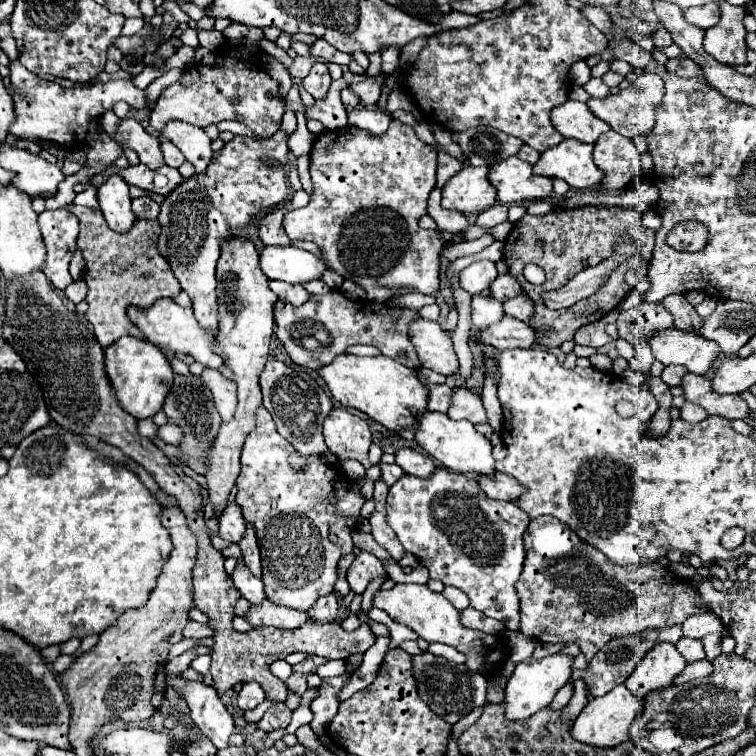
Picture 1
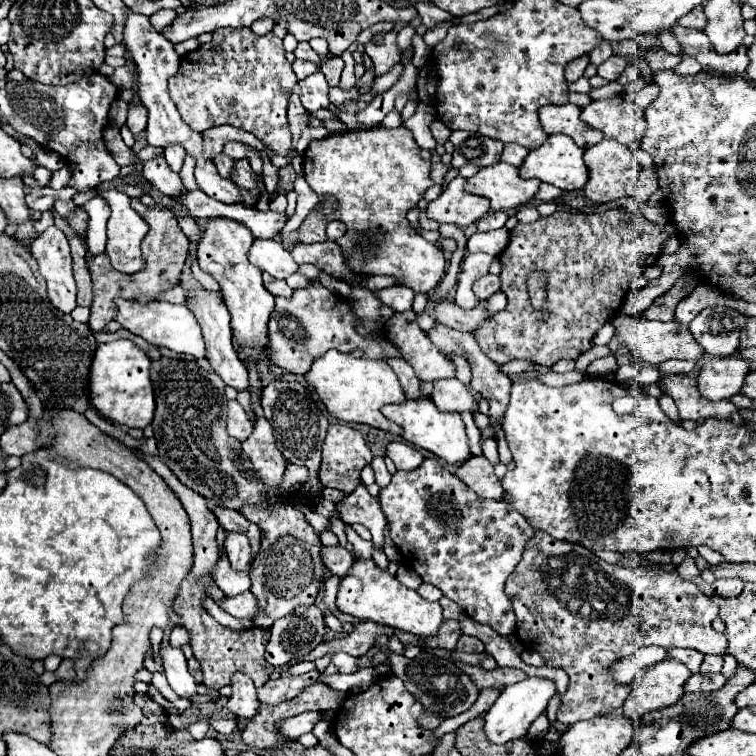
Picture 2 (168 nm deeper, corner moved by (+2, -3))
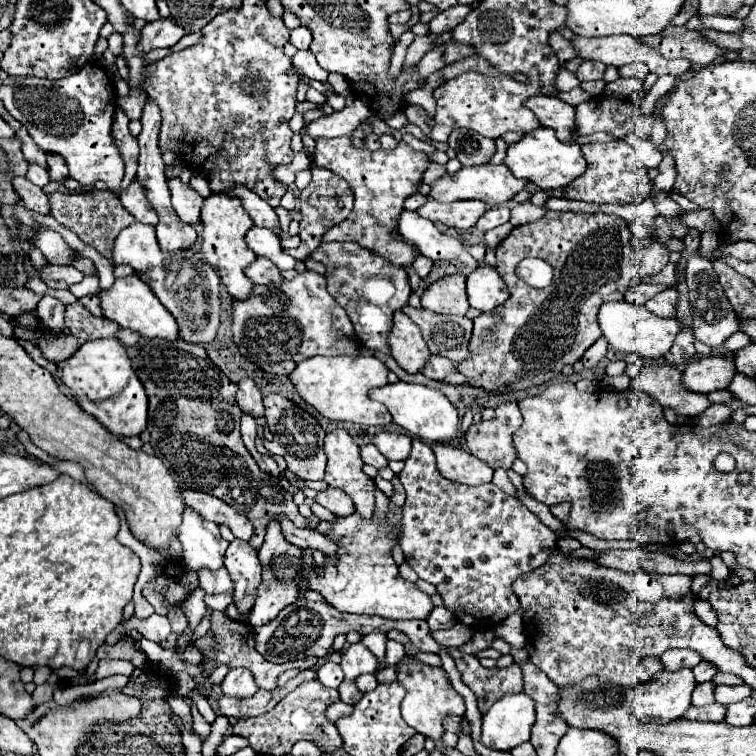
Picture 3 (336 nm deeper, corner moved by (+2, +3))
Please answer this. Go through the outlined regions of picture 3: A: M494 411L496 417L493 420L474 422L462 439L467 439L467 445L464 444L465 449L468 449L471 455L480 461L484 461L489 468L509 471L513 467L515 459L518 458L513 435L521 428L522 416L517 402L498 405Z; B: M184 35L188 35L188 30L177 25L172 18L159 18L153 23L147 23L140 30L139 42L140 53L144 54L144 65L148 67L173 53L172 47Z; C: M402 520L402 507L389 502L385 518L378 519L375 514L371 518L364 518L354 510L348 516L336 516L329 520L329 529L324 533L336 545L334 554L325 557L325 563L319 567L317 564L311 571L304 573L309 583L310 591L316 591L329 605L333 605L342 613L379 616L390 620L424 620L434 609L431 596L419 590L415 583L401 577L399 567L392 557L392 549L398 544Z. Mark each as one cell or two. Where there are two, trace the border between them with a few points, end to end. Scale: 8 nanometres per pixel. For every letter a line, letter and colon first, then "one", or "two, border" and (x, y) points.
A: one
B: two, border (171, 48), (169, 46), (151, 48), (144, 54)
C: one

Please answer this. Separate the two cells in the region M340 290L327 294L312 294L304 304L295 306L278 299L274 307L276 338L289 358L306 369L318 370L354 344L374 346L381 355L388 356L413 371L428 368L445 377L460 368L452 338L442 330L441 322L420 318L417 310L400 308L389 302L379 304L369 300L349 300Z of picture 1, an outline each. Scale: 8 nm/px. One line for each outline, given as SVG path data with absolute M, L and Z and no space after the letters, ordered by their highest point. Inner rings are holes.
M330 290L327 294L312 294L304 304L295 306L278 299L274 307L276 338L283 345L289 358L306 369L318 370L329 364L339 354L354 344L374 346L381 355L388 356L413 371L420 371L417 351L408 336L408 324L420 318L417 310L400 308L389 302L379 304L369 300L349 300L340 290Z
M418 318L408 324L408 336L417 351L420 366L447 377L456 374L460 365L452 338L441 326L439 321Z

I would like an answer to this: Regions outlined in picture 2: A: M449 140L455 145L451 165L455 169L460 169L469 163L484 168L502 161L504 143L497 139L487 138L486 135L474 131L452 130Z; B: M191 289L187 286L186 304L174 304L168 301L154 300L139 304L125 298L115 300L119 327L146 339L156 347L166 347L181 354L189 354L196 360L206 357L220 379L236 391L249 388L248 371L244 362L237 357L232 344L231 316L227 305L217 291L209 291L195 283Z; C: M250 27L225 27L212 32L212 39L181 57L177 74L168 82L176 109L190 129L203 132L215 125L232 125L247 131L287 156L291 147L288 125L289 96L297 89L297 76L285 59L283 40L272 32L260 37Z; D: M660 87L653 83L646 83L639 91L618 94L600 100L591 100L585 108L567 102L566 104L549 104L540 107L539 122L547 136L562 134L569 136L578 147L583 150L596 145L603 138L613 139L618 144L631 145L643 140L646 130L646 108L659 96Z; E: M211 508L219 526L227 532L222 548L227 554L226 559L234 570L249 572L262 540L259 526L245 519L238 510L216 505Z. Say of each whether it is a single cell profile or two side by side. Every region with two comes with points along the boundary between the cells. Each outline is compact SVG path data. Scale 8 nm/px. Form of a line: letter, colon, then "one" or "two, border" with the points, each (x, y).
A: one
B: two, border (186, 303), (186, 306), (192, 312), (200, 327), (206, 356)
C: one
D: two, border (582, 108), (579, 116), (590, 126), (598, 129), (604, 137)
E: two, border (227, 532), (241, 532), (248, 539), (253, 558)

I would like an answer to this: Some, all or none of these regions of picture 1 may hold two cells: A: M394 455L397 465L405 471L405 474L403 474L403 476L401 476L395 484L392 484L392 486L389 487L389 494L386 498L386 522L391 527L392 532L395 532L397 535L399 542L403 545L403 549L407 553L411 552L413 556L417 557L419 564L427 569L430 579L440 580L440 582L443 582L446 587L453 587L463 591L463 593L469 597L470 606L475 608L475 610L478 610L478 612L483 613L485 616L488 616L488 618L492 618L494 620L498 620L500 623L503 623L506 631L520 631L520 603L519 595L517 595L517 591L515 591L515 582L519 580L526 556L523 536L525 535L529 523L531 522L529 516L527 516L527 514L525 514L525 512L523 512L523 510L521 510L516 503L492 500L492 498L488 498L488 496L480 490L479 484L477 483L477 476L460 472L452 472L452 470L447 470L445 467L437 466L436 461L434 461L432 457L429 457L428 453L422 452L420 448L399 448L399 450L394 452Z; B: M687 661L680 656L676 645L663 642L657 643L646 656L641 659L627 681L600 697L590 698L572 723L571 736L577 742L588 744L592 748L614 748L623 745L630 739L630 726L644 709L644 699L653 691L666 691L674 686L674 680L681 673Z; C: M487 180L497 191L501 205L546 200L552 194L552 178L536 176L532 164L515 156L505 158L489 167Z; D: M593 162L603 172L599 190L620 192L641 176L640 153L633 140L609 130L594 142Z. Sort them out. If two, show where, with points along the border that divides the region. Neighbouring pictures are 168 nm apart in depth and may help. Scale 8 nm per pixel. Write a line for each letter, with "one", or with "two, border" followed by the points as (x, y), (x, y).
A: two, border (436, 465), (426, 477), (405, 473)
B: two, border (624, 683), (633, 693), (643, 701)
C: one
D: one

